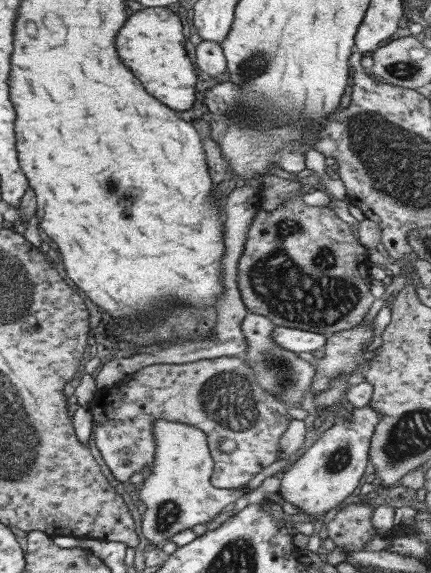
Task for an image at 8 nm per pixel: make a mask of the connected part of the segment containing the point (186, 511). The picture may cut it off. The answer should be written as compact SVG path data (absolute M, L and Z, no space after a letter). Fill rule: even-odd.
M164 419L153 421L150 426L155 445L155 455L153 455L155 463L149 468L150 474L144 475L142 484L137 486L136 494L139 501L145 505L145 512L141 515L141 535L149 543L157 544L170 539L172 535L184 529L191 529L194 525L212 521L215 516L230 508L239 497L245 494L243 489L220 490L215 487L214 462L207 449L206 435L200 429L189 424Z

